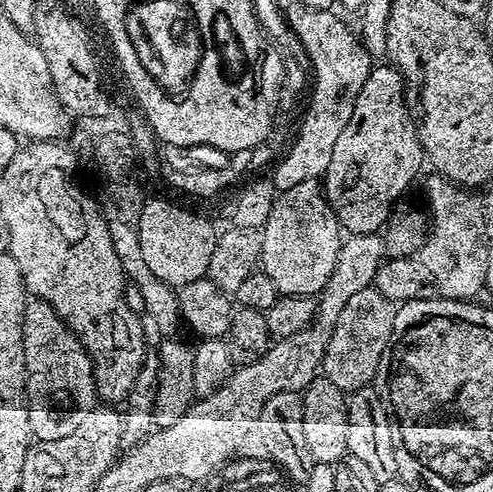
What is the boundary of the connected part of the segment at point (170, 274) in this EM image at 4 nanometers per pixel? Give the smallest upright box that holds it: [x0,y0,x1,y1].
[137,200,218,287]

